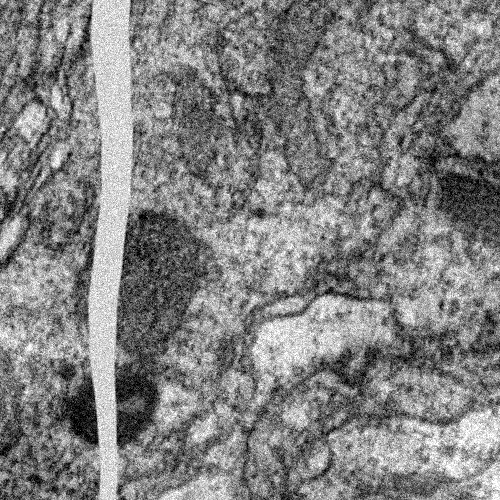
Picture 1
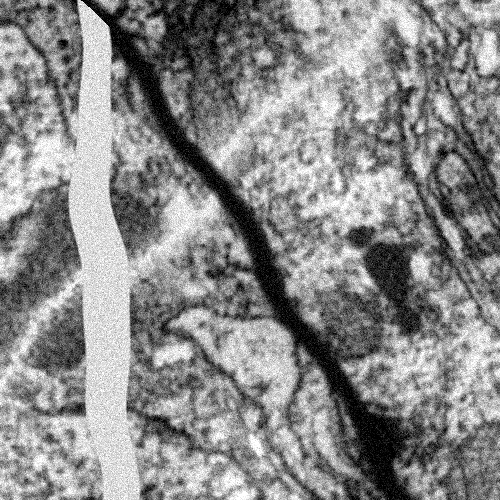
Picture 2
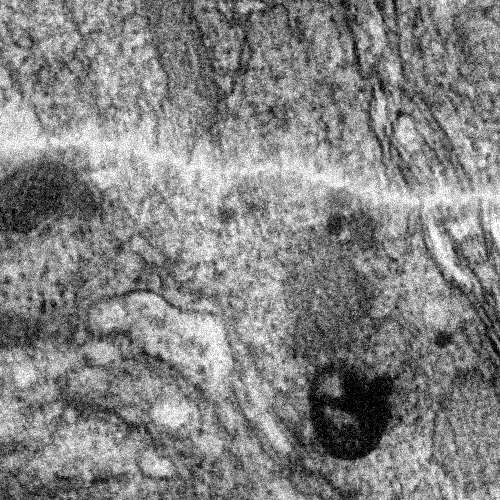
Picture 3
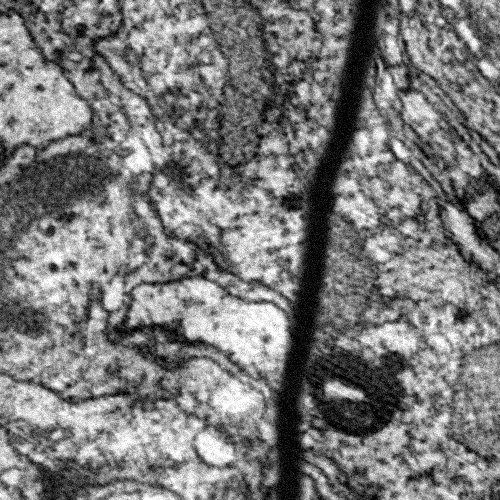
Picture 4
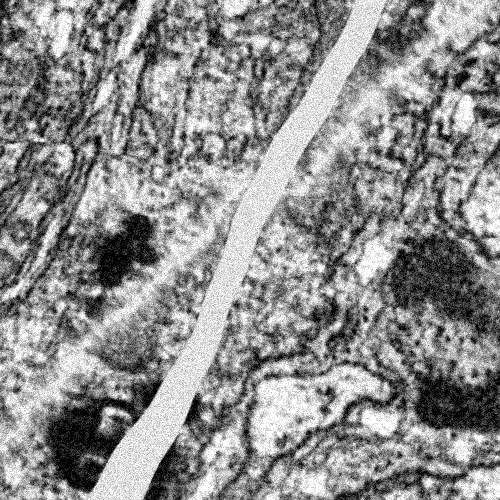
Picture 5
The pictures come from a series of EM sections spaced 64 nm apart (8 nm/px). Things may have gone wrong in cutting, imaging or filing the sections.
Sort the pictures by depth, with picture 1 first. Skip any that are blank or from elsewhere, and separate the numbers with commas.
1, 4, 3, 5, 2

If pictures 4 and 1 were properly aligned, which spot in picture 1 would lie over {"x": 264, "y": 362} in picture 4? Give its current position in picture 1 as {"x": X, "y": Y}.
{"x": 271, "y": 374}

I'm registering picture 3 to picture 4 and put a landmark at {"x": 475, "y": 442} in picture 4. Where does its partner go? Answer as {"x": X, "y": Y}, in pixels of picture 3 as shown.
{"x": 453, "y": 465}

